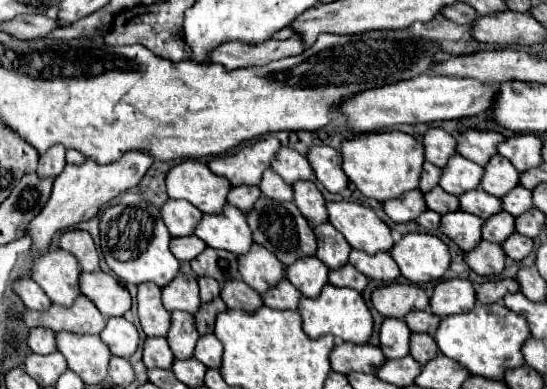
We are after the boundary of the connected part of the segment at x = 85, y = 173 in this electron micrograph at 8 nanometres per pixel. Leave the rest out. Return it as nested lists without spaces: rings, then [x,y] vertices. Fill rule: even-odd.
[[[128,151],[118,161],[108,165],[98,165],[94,159],[86,159],[82,165],[66,165],[64,171],[54,181],[54,189],[46,207],[28,225],[28,233],[34,239],[32,249],[36,253],[44,253],[54,233],[62,231],[64,227],[72,227],[80,221],[92,219],[100,211],[100,207],[106,205],[110,199],[136,187],[152,163],[154,163],[152,155],[142,151]]]

